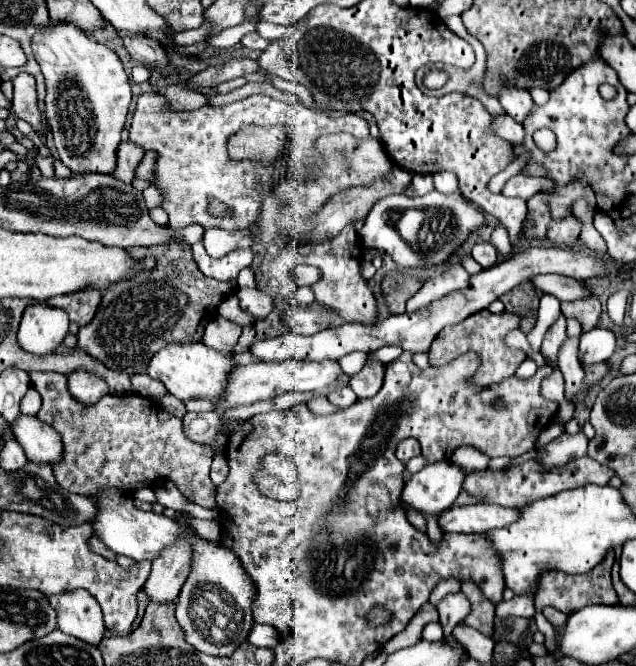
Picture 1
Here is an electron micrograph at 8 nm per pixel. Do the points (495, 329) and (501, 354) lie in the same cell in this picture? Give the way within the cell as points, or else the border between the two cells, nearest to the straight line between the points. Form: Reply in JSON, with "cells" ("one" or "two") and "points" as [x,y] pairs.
{"cells":"one","points":[[497,342]]}

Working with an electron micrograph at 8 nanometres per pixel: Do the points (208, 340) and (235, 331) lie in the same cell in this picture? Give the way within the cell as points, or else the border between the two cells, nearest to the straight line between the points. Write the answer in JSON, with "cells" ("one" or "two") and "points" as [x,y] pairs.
{"cells":"one","points":[[222,332]]}

